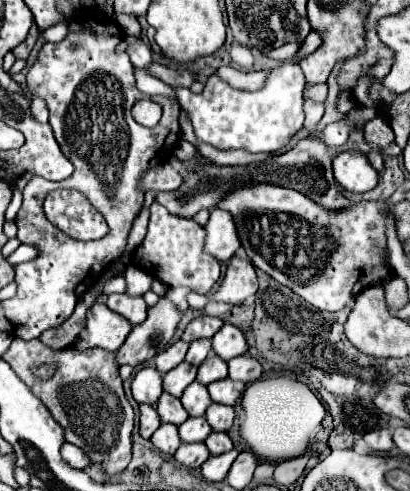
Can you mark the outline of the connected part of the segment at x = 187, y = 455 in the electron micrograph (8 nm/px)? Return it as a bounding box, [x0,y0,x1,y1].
[173,444,209,468]

